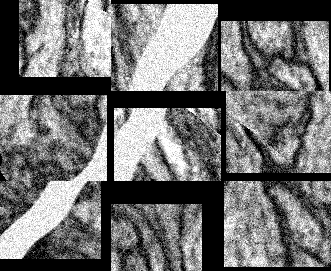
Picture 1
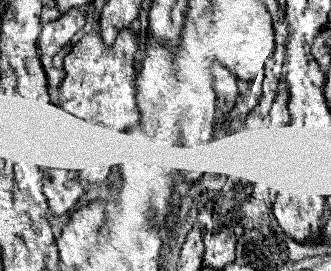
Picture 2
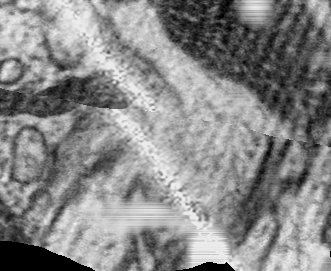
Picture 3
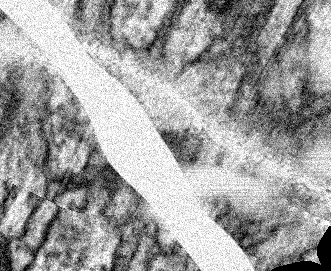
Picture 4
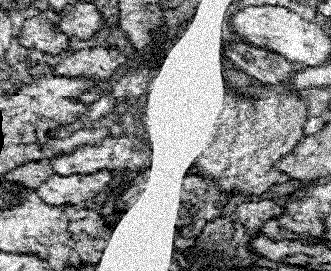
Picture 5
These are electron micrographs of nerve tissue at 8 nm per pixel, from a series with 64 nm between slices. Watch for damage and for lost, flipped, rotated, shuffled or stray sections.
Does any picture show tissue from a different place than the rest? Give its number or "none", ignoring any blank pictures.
3

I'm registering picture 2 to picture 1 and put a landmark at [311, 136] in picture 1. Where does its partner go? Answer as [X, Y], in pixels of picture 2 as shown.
[33, 186]

